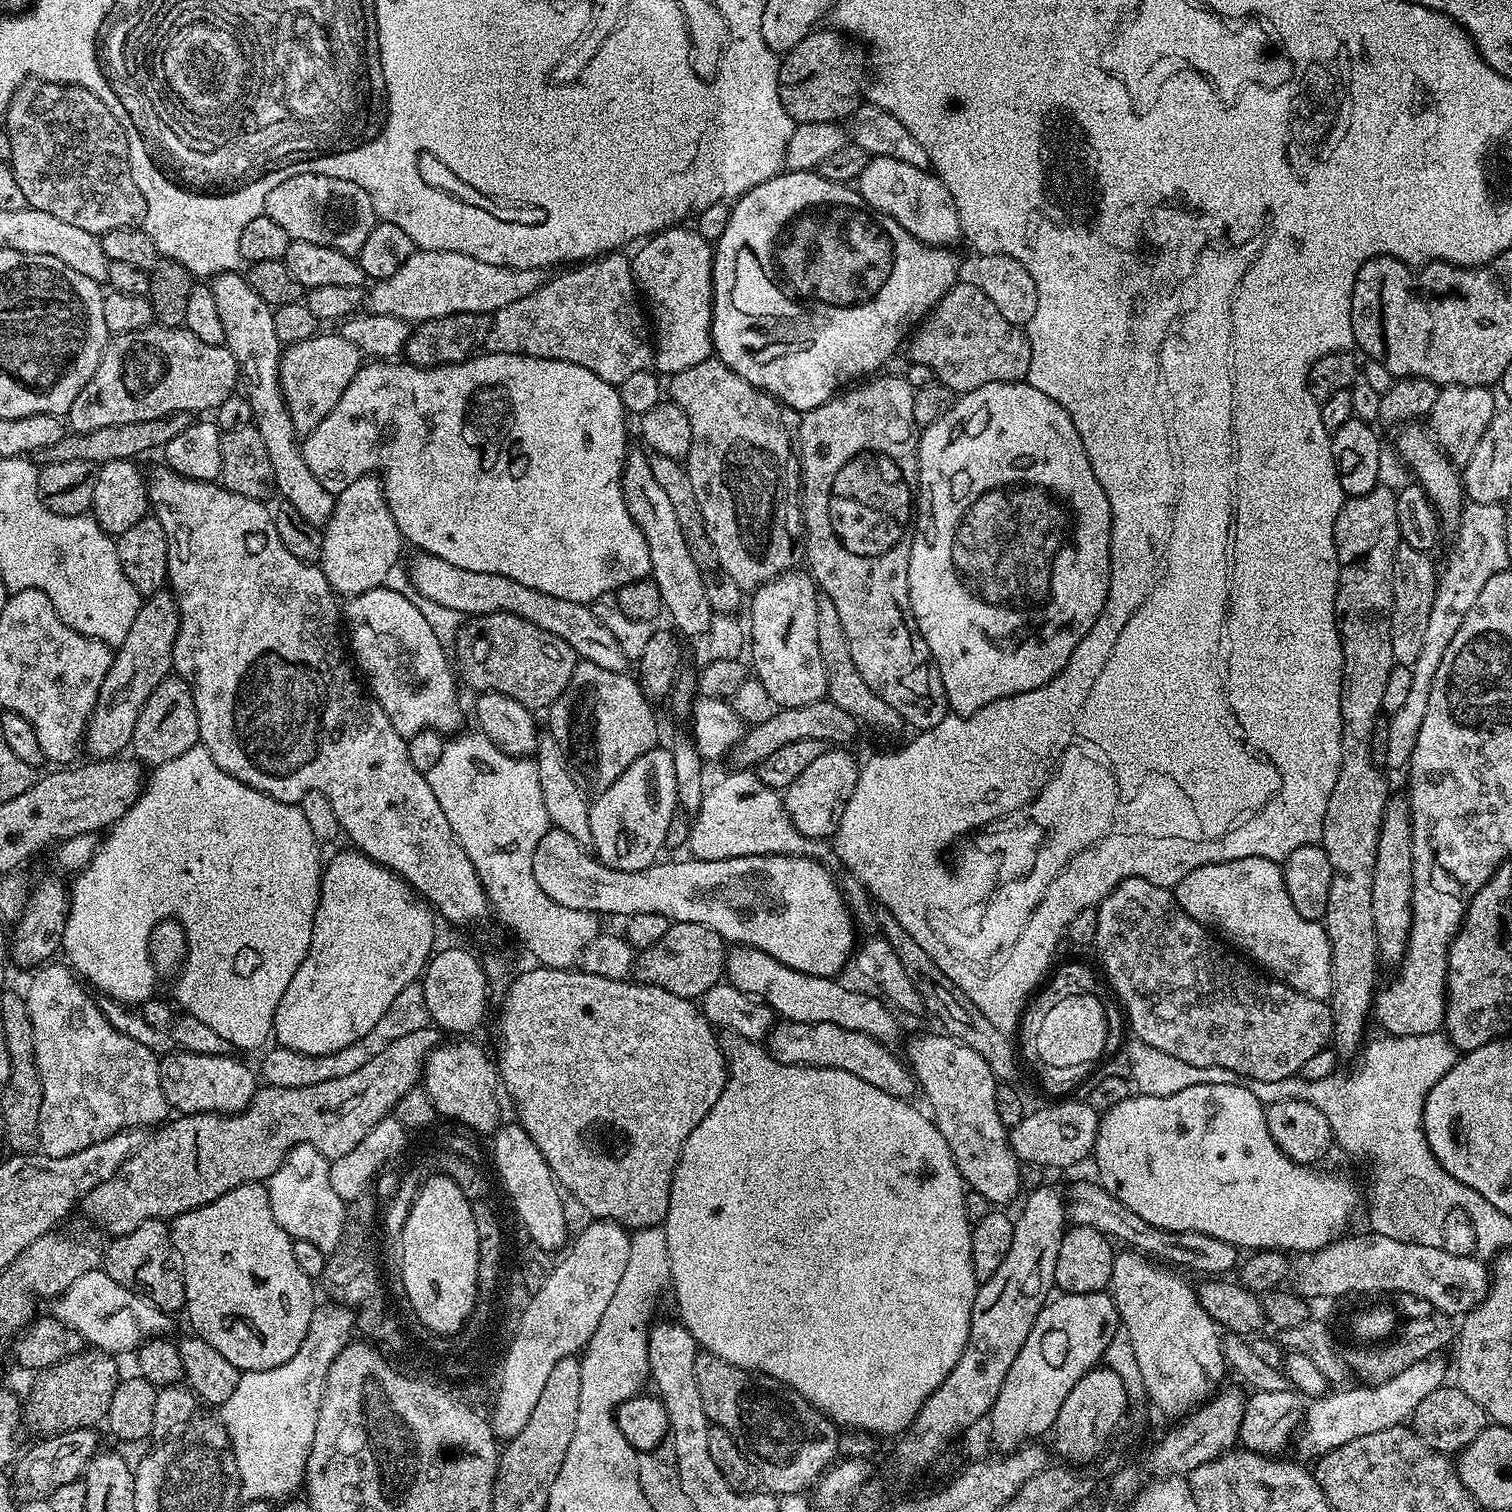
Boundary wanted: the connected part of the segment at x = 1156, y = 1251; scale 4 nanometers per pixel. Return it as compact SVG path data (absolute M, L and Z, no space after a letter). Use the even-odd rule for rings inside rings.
M1095 1179L1076 1180L1072 1184L1072 1193L1066 1196L1066 1216L1073 1227L1098 1229L1115 1241L1122 1241L1127 1247L1148 1255L1159 1261L1166 1261L1178 1266L1192 1268L1204 1272L1206 1276L1222 1276L1231 1272L1239 1265L1239 1249L1220 1239L1210 1238L1201 1232L1168 1232L1150 1226L1144 1218L1138 1218L1134 1210L1130 1210L1114 1194L1110 1194ZM1160 1259L1162 1260L1160 1260Z

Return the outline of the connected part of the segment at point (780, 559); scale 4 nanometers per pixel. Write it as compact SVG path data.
M715 358L698 362L698 366L690 366L681 372L671 373L669 380L672 381L666 384L667 395L672 403L679 406L682 414L686 414L686 418L690 418L692 441L690 442L690 454L686 461L686 467L690 474L690 483L694 485L694 494L698 494L698 506L702 510L702 522L706 522L706 534L714 546L714 554L718 554L718 562L722 566L722 570L726 574L730 574L730 578L734 578L734 582L738 582L738 586L742 590L761 588L769 580L774 579L774 577L780 576L784 572L793 571L797 567L796 547L799 544L801 547L802 537L805 535L804 513L802 511L802 485L800 483L801 459L798 455L801 413L795 412L795 410L788 408L785 404L781 404L770 393L750 386L750 382L746 382L746 378L740 378L738 374L734 374L734 370L730 370L730 366L726 366L721 360Z

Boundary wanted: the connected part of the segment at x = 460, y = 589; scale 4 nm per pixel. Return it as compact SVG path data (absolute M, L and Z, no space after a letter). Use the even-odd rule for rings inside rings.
M421 551L419 555L420 557L413 564L410 564L412 585L426 598L430 598L430 602L438 602L438 606L450 606L450 610L459 612L468 618L489 616L491 612L509 612L526 622L534 622L534 626L538 626L544 632L549 632L558 638L562 638L562 642L566 642L576 651L580 660L594 662L596 666L602 666L604 670L614 670L615 672L629 671L630 661L628 655L622 650L622 646L618 646L618 638L614 638L614 634L610 634L610 630L606 630L604 623L596 617L595 611L587 603L579 600L567 600L566 598L554 598L552 592L530 590L528 584L514 582L512 576L482 574L479 568L450 566L448 560L438 558L430 552Z

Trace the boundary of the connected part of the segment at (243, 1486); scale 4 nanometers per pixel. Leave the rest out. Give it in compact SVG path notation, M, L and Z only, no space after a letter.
M317 1303L310 1318L310 1330L302 1346L298 1346L298 1354L294 1354L290 1362L282 1362L282 1366L243 1373L238 1382L238 1390L230 1394L227 1402L219 1405L218 1415L224 1424L228 1440L232 1443L236 1473L240 1479L240 1495L245 1501L280 1502L291 1497L296 1487L299 1489L303 1485L308 1447L314 1442L314 1426L318 1426L318 1410L322 1406L326 1374L330 1370L332 1359L350 1340L349 1313L350 1309L345 1304L324 1308Z

